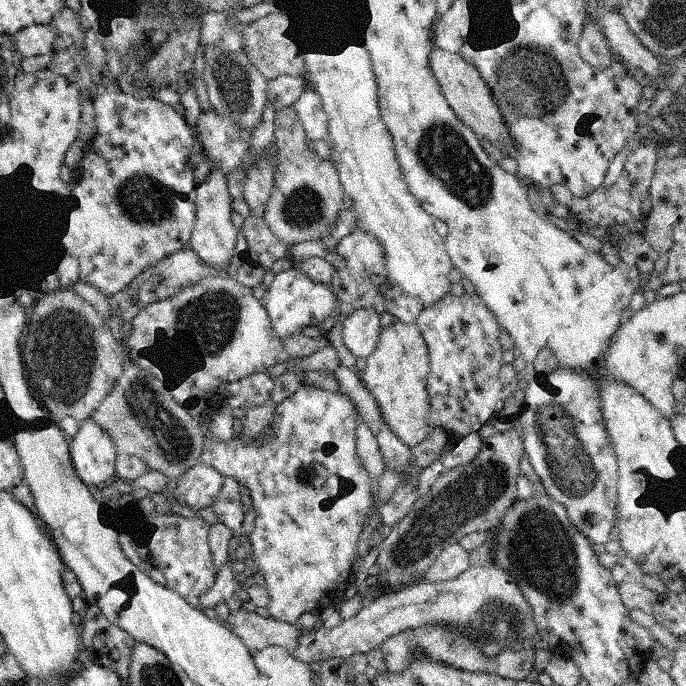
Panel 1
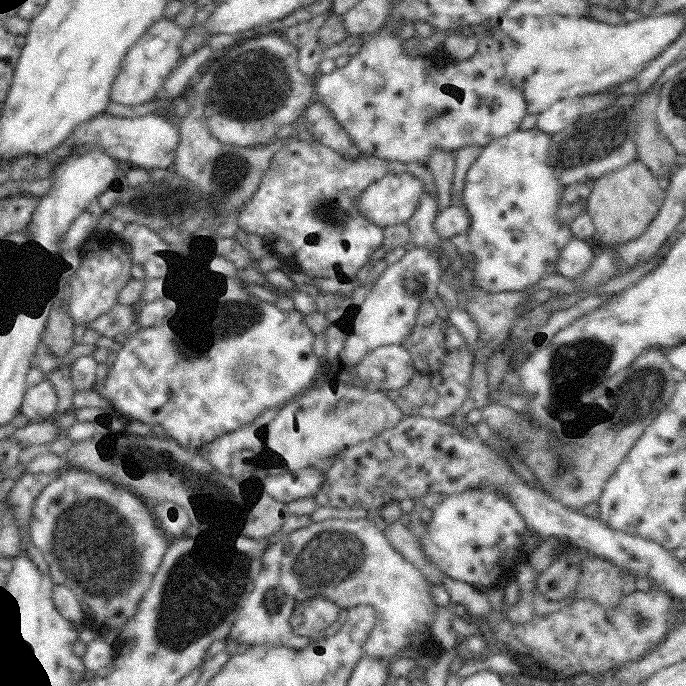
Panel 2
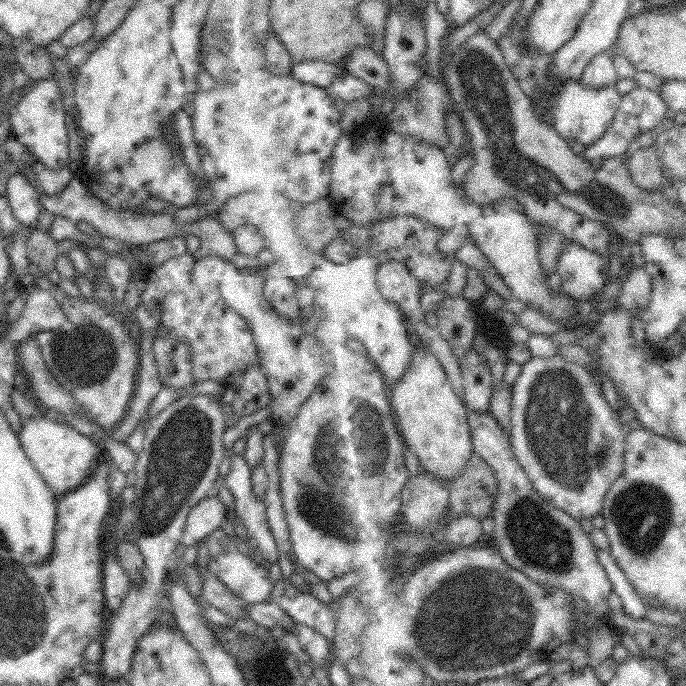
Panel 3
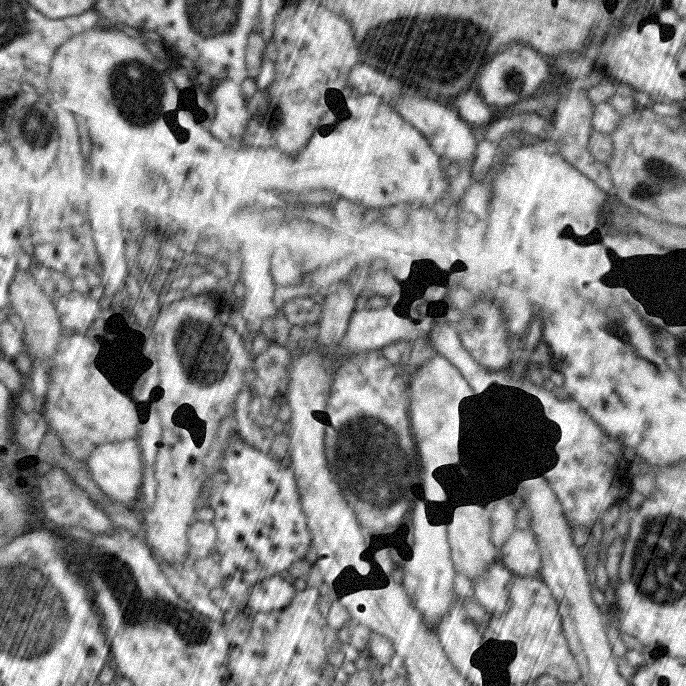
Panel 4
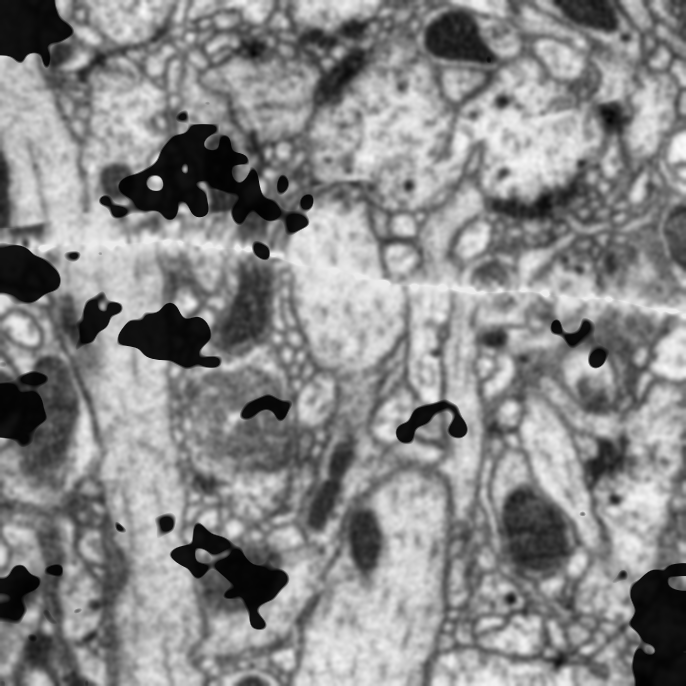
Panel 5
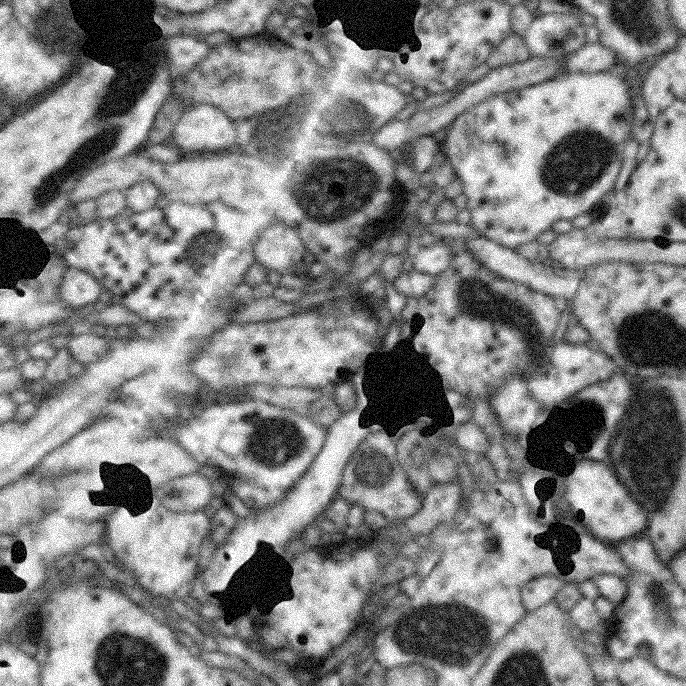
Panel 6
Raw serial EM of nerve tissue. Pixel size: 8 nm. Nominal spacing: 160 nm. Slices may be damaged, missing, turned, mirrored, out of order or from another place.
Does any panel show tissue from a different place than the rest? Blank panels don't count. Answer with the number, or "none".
5

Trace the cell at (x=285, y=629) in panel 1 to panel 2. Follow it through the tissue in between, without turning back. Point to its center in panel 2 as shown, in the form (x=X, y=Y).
(x=58, y=337)

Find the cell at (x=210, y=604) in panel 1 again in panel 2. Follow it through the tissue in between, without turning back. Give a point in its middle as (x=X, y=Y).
(x=118, y=320)

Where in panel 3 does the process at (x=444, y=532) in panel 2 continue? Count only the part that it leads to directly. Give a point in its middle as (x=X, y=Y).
(x=582, y=273)

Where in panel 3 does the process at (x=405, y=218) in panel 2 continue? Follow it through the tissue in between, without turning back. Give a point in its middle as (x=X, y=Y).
(x=294, y=363)

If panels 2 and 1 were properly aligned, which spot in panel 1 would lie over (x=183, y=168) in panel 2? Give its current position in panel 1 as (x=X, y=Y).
(x=115, y=447)

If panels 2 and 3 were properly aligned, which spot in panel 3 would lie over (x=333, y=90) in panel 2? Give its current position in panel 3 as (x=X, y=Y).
(x=89, y=283)

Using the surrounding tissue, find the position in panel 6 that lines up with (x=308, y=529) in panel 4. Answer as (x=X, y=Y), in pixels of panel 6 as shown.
(x=152, y=309)

